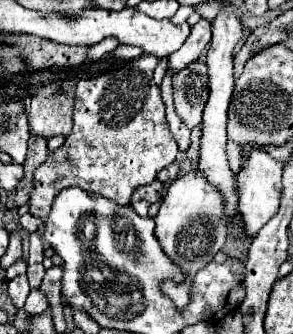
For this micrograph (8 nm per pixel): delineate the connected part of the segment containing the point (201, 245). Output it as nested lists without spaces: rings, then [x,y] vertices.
[[[187,173],[177,177],[169,183],[167,195],[161,201],[161,209],[157,213],[155,221],[155,237],[163,249],[163,253],[185,271],[187,279],[183,283],[175,281],[163,281],[161,291],[165,297],[169,297],[179,311],[185,311],[185,307],[191,301],[191,289],[193,289],[193,275],[205,267],[205,263],[211,263],[215,253],[221,251],[225,239],[227,239],[227,227],[225,227],[225,215],[221,207],[221,197],[209,183],[205,183],[205,177],[201,173]]]

